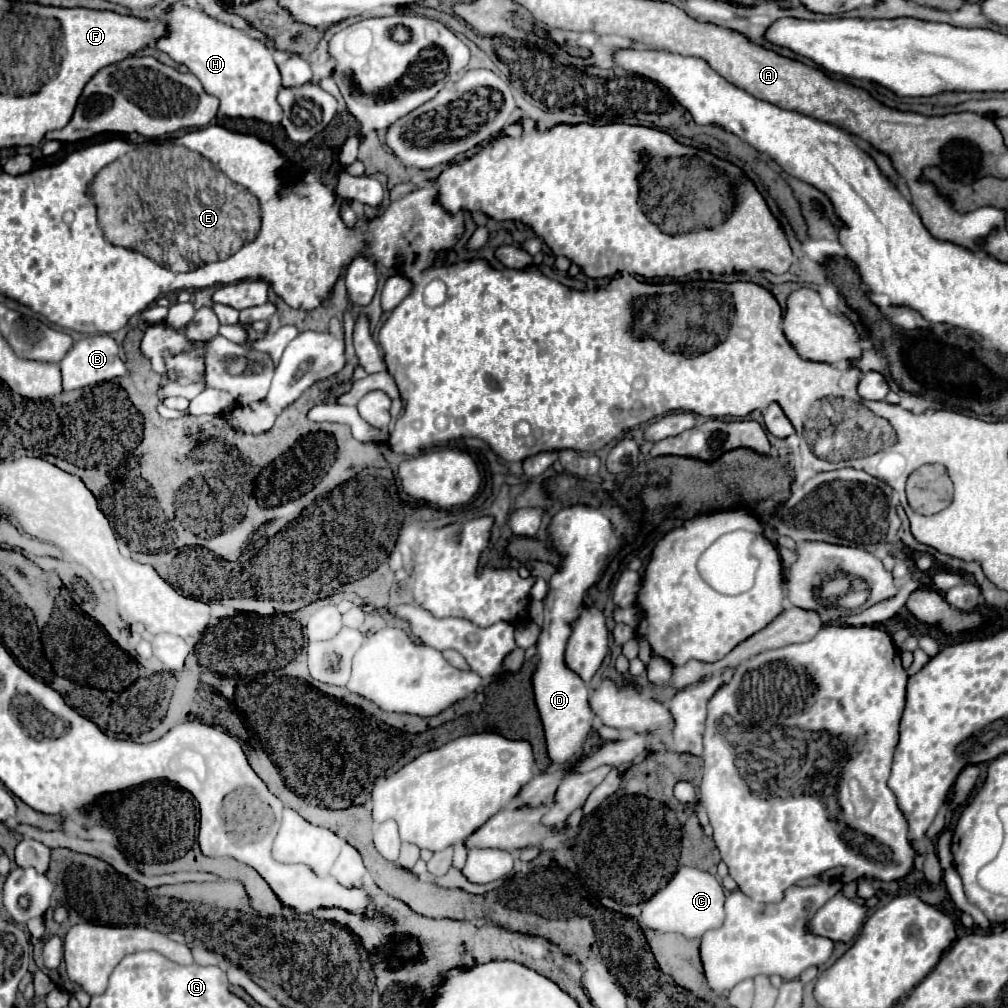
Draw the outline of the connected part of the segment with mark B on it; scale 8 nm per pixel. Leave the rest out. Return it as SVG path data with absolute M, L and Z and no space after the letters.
M90 335L76 341L70 351L60 361L62 369L62 387L64 391L74 391L80 387L96 385L102 381L110 381L112 377L122 377L126 373L126 365L118 355L118 345L110 335Z

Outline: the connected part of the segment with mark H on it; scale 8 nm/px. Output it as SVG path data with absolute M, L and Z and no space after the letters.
M182 3L160 13L160 19L166 19L170 35L160 39L156 47L168 53L176 63L184 63L190 73L200 79L202 87L220 99L222 115L258 119L268 125L278 125L282 121L282 107L278 103L282 75L274 63L274 53L262 41L208 17L200 7Z

